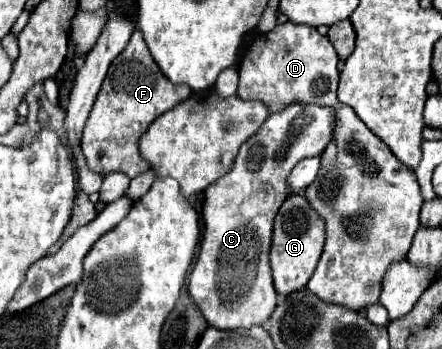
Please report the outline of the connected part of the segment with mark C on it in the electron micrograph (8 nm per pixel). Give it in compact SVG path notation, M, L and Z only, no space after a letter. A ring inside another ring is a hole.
M292 103L280 113L270 113L262 123L260 131L252 135L246 143L242 143L240 153L234 161L232 171L228 171L222 179L212 183L206 189L206 199L202 205L204 219L204 237L200 243L198 261L190 273L188 291L202 315L206 317L210 327L216 329L250 329L254 325L266 325L274 307L276 307L276 291L272 285L272 271L268 263L268 253L272 245L272 225L280 205L290 195L288 175L294 165L306 157L322 155L326 145L332 141L336 129L336 109Z

